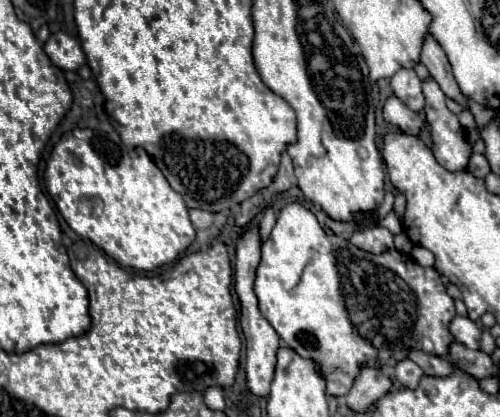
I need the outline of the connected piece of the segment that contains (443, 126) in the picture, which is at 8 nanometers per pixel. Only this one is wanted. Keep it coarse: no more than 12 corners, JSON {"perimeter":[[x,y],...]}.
{"perimeter":[[433,77],[423,95],[433,157],[463,171],[471,153]]}

